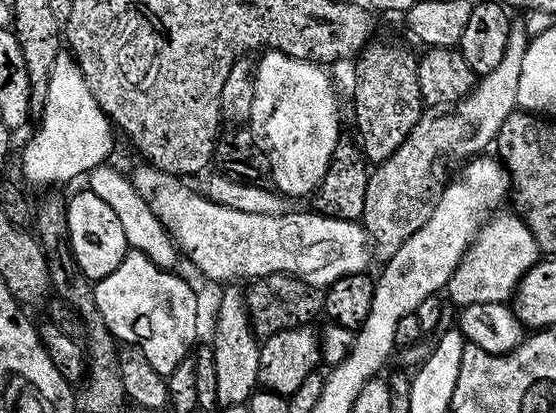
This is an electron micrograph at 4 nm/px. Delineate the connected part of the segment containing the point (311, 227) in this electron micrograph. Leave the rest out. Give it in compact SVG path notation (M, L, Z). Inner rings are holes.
M145 162L138 164L128 174L135 191L146 200L147 206L163 224L179 251L183 255L185 253L189 260L214 282L228 284L235 280L242 282L264 278L266 275L286 274L323 289L344 275L365 273L367 265L372 261L372 244L360 222L338 220L312 210L289 210L278 216L241 212L219 205L203 193L198 194L192 187L184 184L185 179L179 175L162 173L160 169Z

